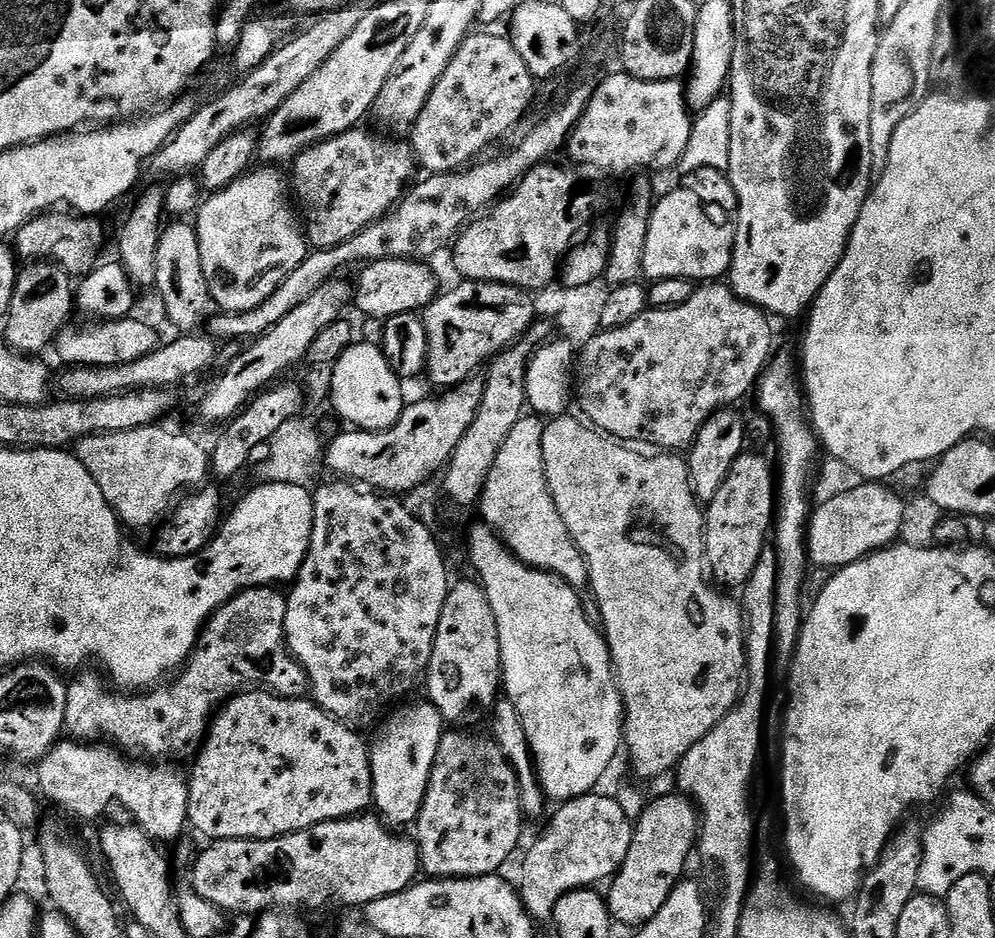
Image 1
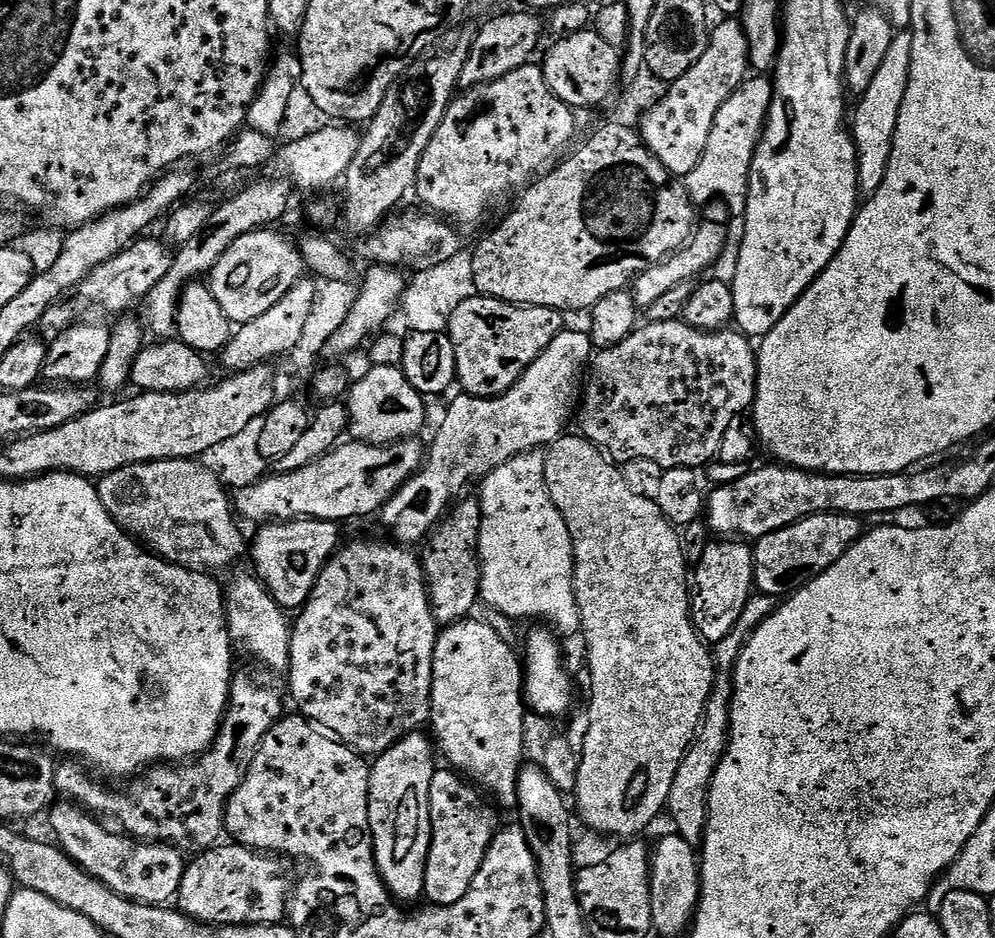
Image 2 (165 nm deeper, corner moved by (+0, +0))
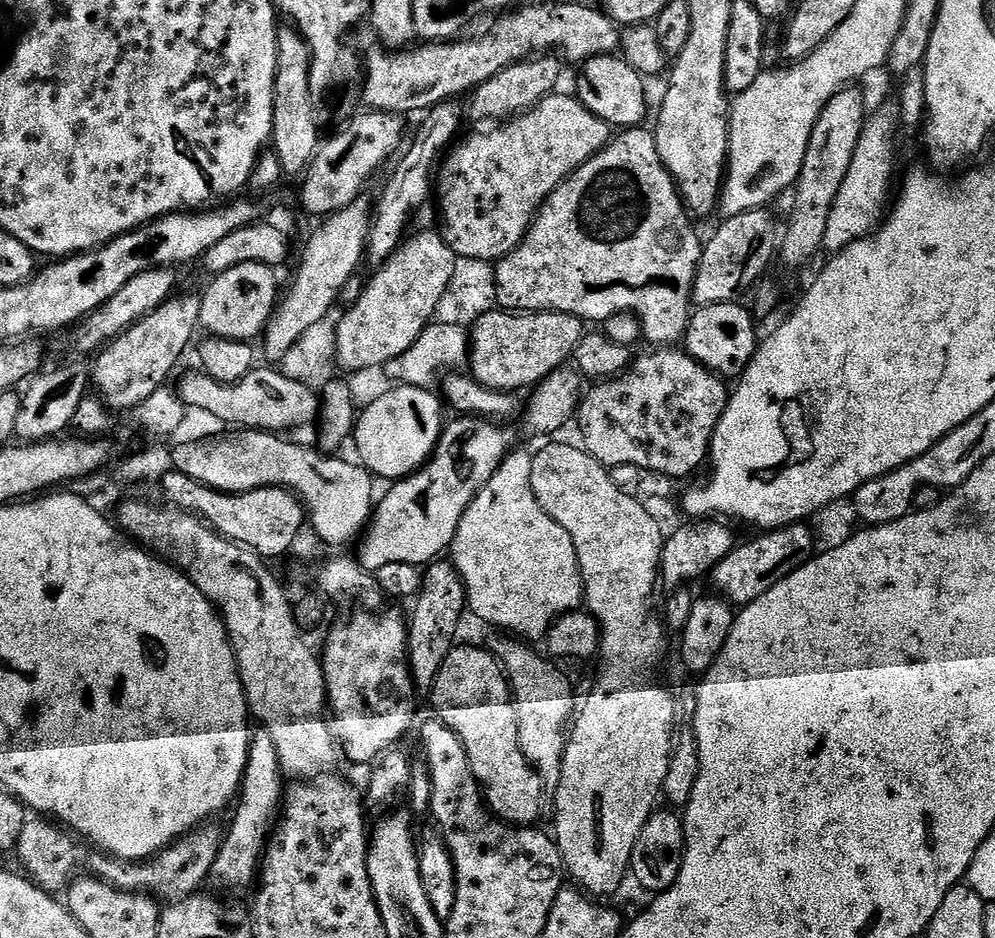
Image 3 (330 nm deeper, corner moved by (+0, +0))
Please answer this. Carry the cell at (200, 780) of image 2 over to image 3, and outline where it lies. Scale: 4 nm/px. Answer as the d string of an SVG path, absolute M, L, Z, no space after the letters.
M28 814L24 818L22 834L18 834L14 856L20 859L19 867L23 875L37 888L49 894L63 893L77 877L93 876L95 880L123 892L143 892L160 902L175 902L193 896L203 889L200 887L212 875L214 858L218 858L218 850L223 840L222 828L216 822L209 822L187 832L151 860L129 862L101 852L98 848L85 846L73 833L49 817Z

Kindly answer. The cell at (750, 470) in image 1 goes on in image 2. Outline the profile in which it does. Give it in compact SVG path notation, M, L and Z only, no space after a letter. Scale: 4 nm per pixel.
M740 538L709 543L706 554L702 554L702 562L695 564L690 580L690 615L700 639L712 646L722 642L722 638L734 630L738 618L742 618L742 609L753 595L752 548Z

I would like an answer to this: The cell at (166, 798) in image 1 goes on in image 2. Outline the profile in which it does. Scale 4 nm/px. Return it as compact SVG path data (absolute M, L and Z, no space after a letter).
M66 799L53 803L47 809L47 816L48 824L52 827L53 834L56 835L55 843L63 852L78 867L86 870L94 878L98 878L98 882L110 886L110 890L114 890L118 895L126 897L127 900L137 900L140 904L159 904L161 906L171 905L179 897L186 867L186 860L180 849L172 847L171 844L145 842L127 834L121 834L119 831L109 830L91 812L87 812L84 808L80 808Z

